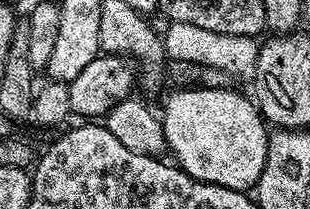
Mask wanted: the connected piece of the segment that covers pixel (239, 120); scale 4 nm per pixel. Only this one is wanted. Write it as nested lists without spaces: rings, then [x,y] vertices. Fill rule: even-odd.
[[[199,85],[198,90],[188,90],[192,88],[176,88],[166,98],[166,103],[160,109],[160,121],[162,123],[162,131],[166,137],[166,145],[169,153],[174,153],[173,161],[181,166],[182,171],[188,176],[192,176],[201,182],[208,184],[216,184],[224,188],[232,188],[233,190],[241,190],[243,192],[249,191],[251,188],[257,187],[260,176],[264,172],[264,164],[266,163],[266,140],[268,137],[268,126],[264,121],[261,112],[258,111],[257,105],[249,97],[246,98],[242,94],[237,94],[234,90],[226,90],[227,88],[219,88],[217,86]]]

